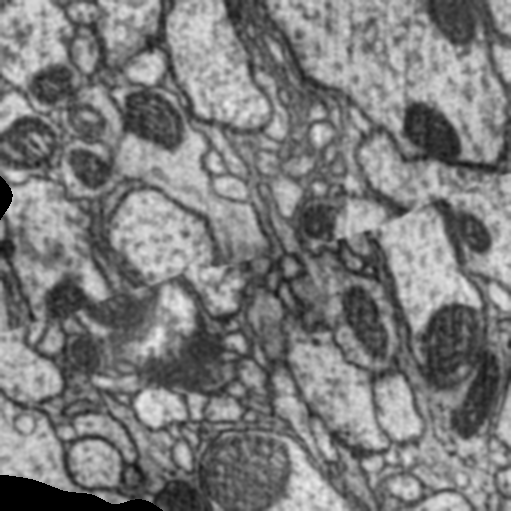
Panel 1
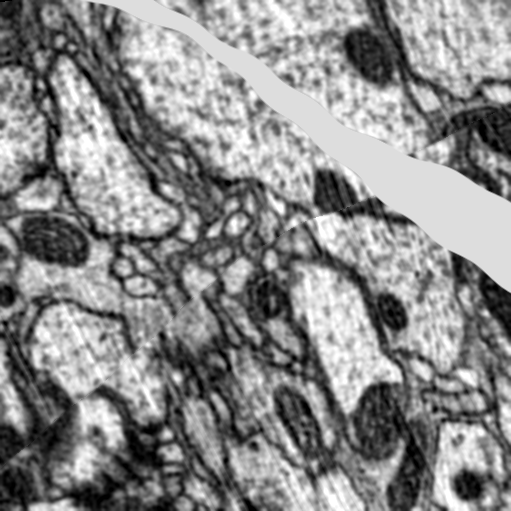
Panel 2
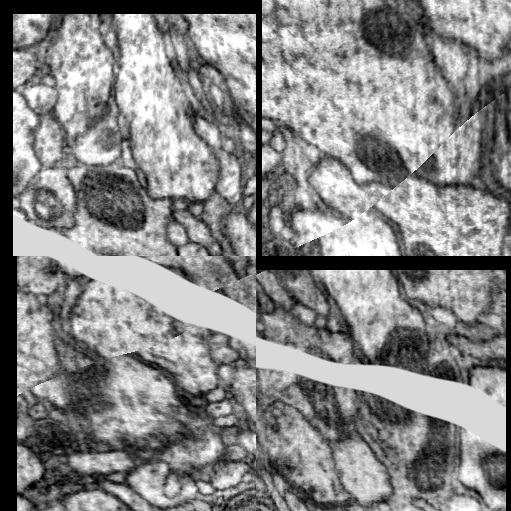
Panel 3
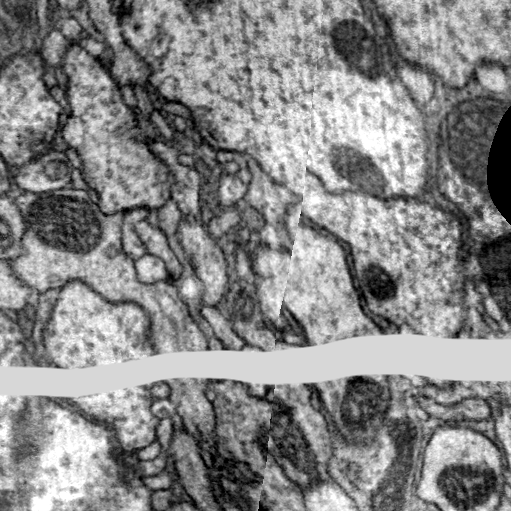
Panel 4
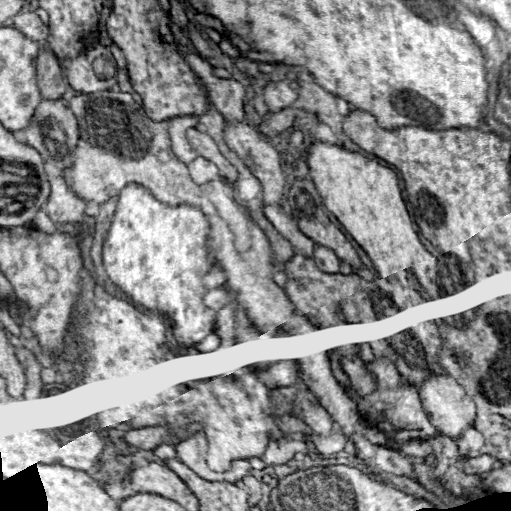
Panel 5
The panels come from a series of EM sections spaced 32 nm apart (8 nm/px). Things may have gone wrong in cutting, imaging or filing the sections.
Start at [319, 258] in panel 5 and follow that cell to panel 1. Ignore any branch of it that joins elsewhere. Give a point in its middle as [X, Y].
[354, 263]

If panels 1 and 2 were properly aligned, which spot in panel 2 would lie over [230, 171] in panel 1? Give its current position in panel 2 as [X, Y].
[139, 274]

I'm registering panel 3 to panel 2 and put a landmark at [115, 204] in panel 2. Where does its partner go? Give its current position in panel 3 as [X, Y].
[165, 154]

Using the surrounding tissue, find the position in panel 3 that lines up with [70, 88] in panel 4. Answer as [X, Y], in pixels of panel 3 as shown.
[122, 34]

